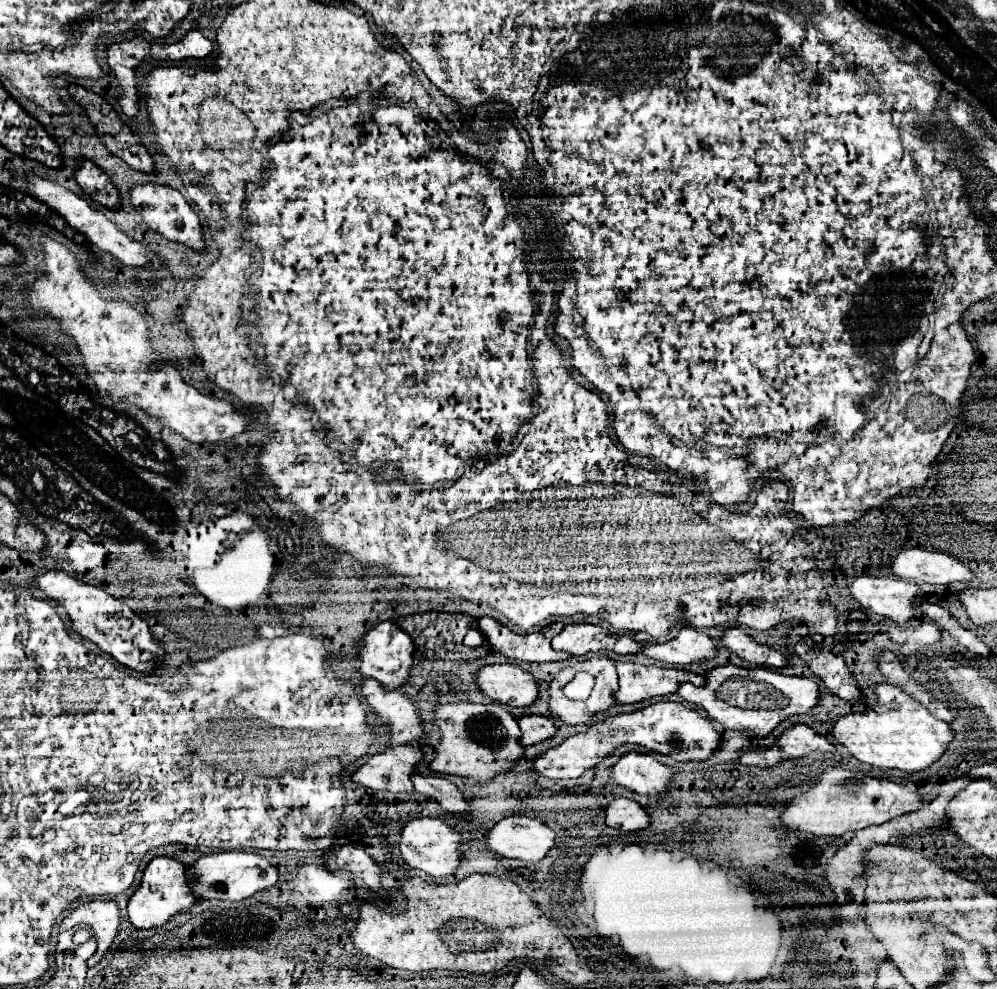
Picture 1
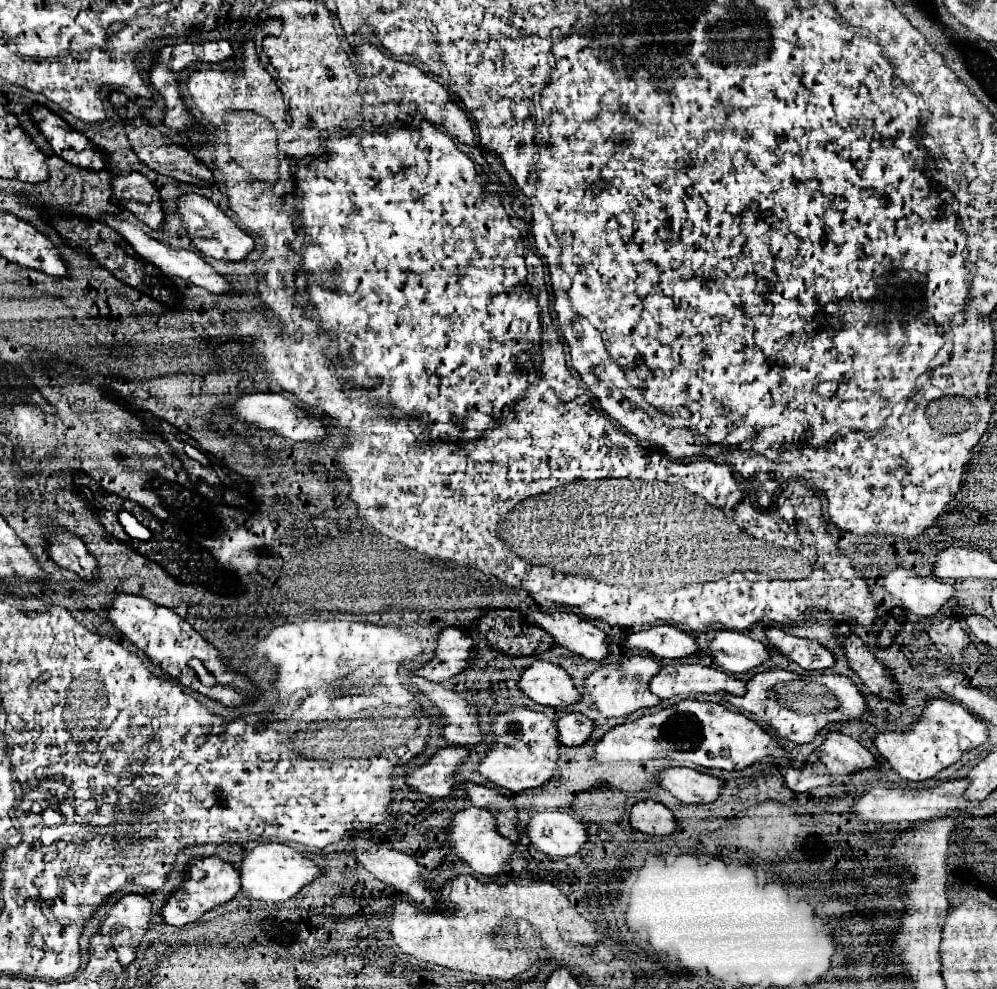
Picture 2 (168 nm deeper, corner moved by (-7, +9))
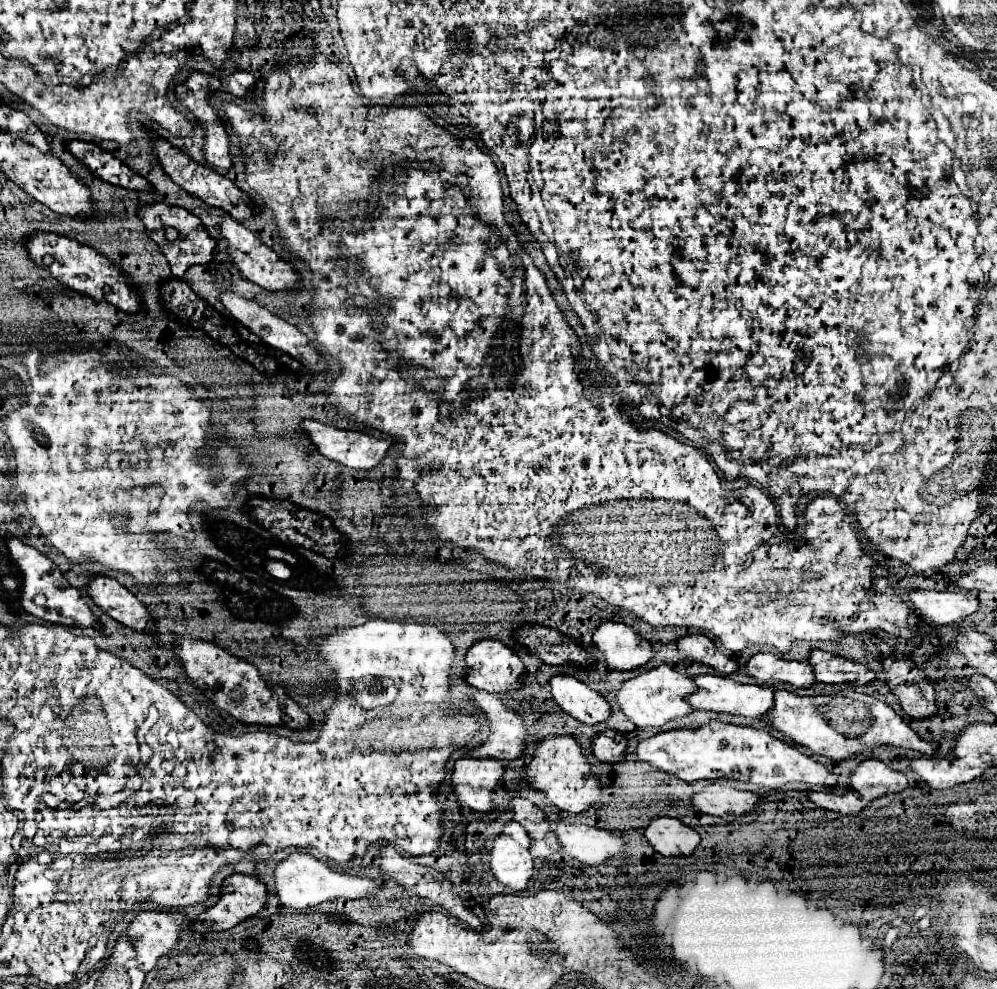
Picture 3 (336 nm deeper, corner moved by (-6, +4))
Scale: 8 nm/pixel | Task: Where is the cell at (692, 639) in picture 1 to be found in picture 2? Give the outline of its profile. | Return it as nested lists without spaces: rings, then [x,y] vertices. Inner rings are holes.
[[[730,630],[714,632],[706,652],[728,672],[746,672],[768,660],[768,648],[762,642]]]

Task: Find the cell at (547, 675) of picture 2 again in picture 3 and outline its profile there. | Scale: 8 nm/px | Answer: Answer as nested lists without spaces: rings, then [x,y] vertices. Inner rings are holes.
[[[555,675],[549,681],[549,687],[557,705],[581,723],[597,725],[611,715],[611,705],[605,697],[571,675]]]

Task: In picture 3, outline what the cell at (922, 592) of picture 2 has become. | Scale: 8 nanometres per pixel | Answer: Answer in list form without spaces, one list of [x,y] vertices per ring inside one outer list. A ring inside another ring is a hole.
[[[911,591],[911,603],[937,625],[953,625],[979,609],[979,599],[969,593],[953,591]]]

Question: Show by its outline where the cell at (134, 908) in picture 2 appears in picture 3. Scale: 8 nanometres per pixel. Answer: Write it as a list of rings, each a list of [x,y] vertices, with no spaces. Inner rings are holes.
[[[141,911],[129,925],[127,935],[133,939],[137,949],[137,963],[145,973],[149,973],[163,955],[175,949],[181,925],[185,921],[187,917],[183,913]]]

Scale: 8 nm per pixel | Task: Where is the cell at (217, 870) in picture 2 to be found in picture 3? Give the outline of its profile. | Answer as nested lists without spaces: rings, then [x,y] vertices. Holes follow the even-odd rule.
[[[231,875],[225,881],[219,901],[203,913],[203,921],[195,921],[195,931],[227,931],[265,909],[267,887],[253,875]]]

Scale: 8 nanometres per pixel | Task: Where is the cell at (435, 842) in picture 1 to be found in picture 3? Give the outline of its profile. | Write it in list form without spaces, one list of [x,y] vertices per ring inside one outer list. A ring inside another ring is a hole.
[[[511,821],[505,831],[495,839],[491,851],[491,869],[499,883],[523,891],[533,875],[533,857],[529,853],[531,837],[527,831]]]

